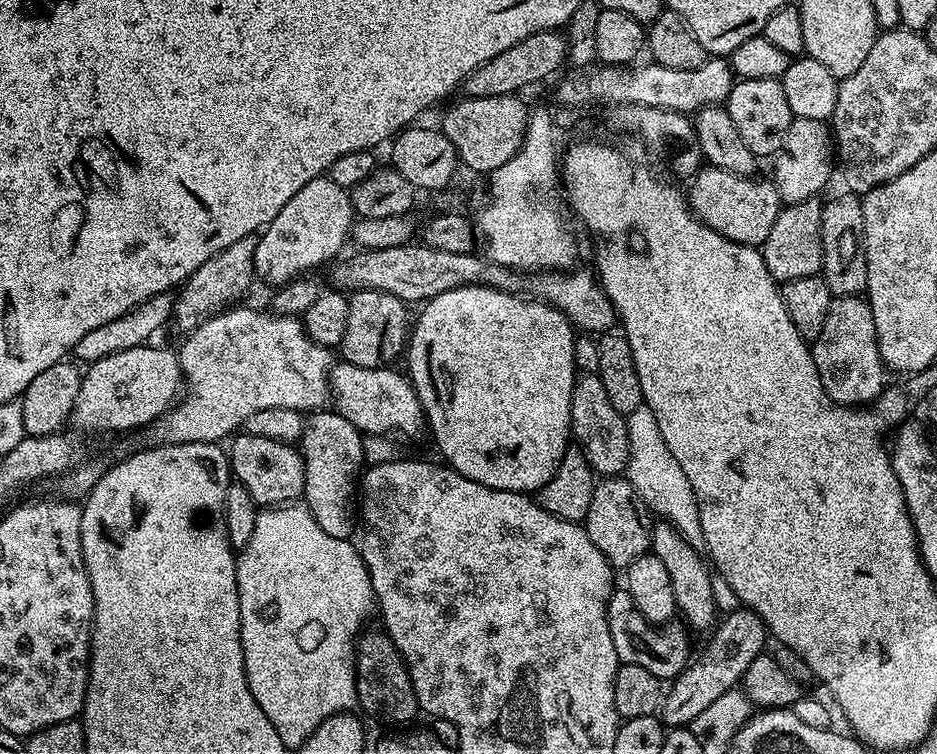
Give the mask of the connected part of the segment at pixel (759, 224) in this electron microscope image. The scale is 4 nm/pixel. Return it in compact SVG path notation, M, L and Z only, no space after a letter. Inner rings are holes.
M701 167L691 177L692 189L686 192L688 206L703 224L710 226L710 230L722 234L722 238L730 238L739 244L762 246L778 218L782 201L771 179L756 179L721 168Z

